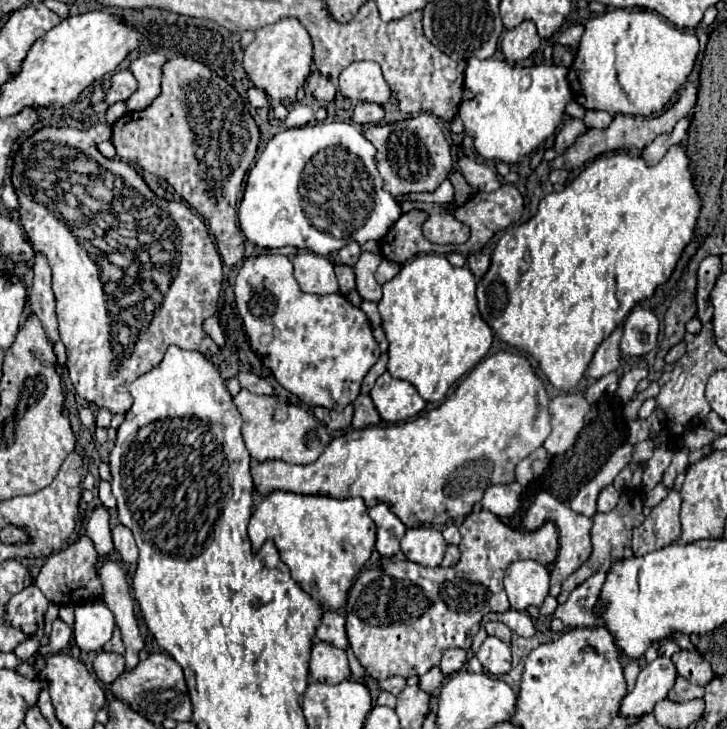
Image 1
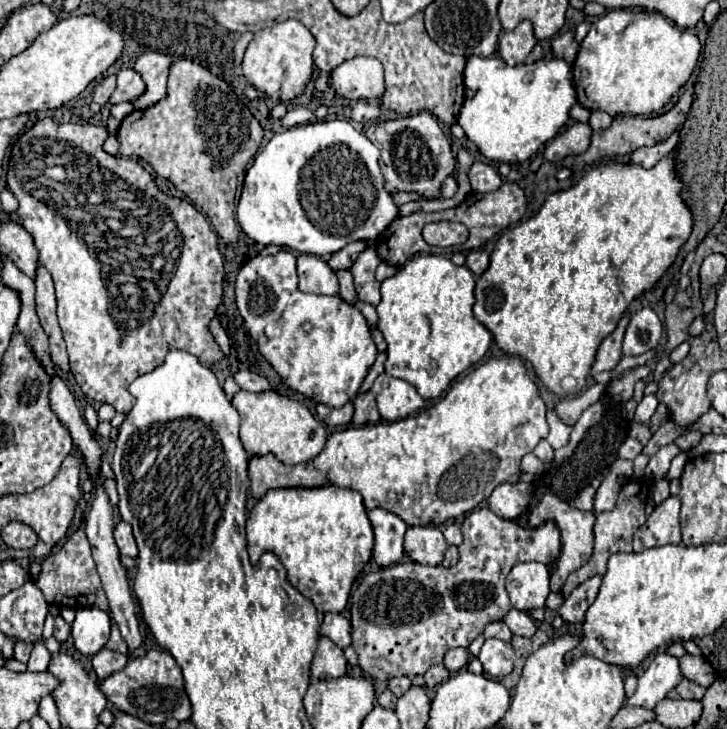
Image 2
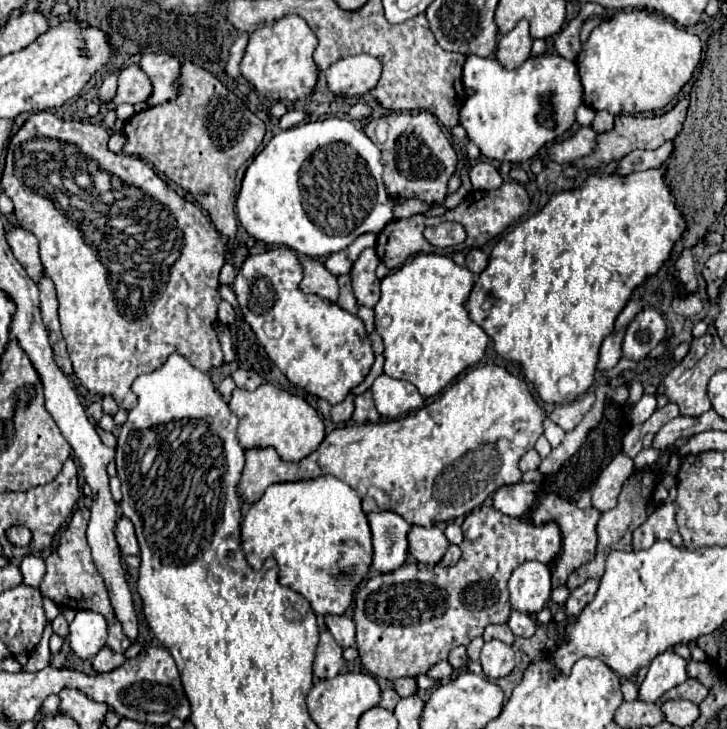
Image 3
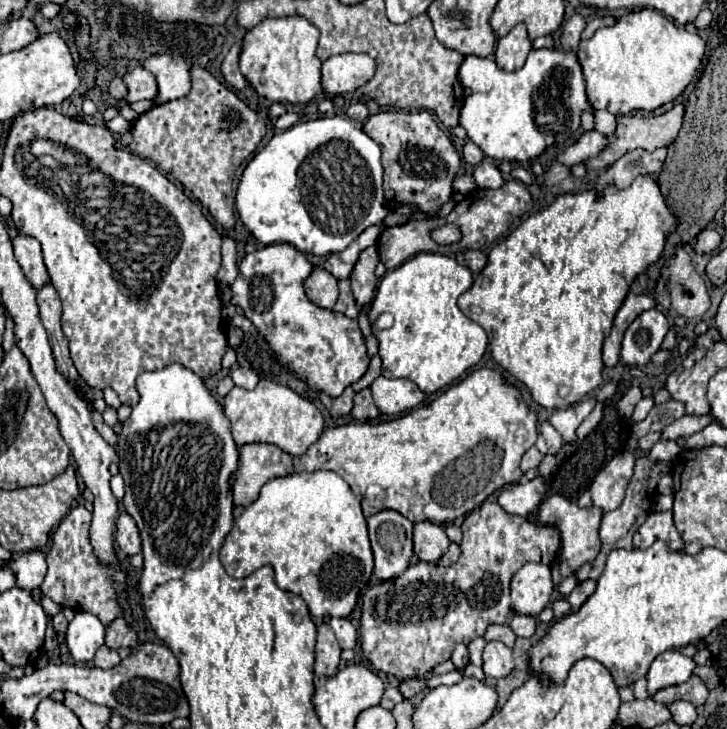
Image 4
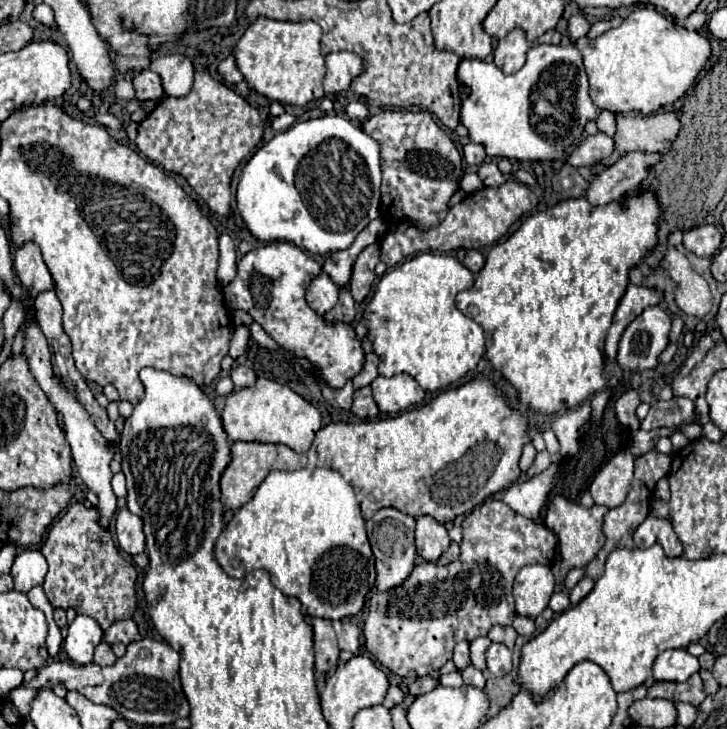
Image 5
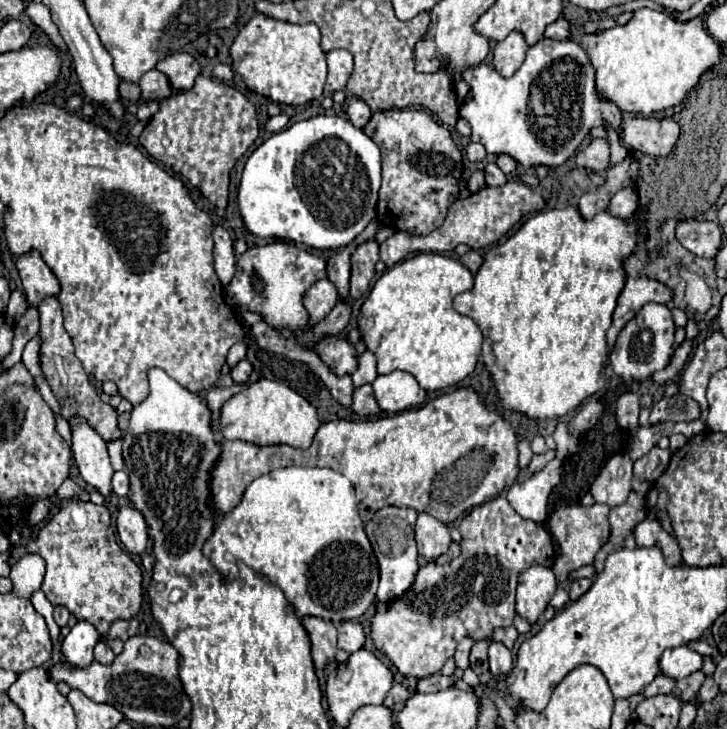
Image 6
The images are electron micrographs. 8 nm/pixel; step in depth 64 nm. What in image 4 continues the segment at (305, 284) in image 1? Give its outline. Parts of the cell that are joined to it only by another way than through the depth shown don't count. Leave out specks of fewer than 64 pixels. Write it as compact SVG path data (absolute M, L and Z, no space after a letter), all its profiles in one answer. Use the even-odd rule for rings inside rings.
M314 268L304 288L306 288L306 296L310 298L310 302L314 302L316 306L324 310L330 310L338 300L338 280L324 268Z

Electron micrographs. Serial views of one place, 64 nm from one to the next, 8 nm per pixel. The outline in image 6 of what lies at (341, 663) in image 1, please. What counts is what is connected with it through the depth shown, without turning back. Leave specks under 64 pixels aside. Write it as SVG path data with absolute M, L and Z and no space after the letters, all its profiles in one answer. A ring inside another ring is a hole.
M304 616L302 626L306 628L310 644L312 644L312 662L316 668L324 670L330 662L334 662L336 628L332 622L326 622L314 616Z

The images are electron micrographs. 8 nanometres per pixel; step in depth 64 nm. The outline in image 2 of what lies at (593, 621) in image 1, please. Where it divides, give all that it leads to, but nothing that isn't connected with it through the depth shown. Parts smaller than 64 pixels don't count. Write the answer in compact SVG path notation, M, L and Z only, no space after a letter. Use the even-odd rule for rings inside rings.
M594 576L590 580L586 580L584 584L580 584L560 606L558 614L566 620L566 622L584 622L584 614L588 610L588 606L596 600L598 588L600 588L600 576Z

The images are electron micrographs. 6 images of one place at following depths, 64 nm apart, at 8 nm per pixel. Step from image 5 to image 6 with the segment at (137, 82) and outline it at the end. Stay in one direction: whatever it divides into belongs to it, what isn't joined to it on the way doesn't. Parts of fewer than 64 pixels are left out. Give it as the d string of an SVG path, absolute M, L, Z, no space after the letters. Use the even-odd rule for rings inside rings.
M150 70L140 78L140 88L142 88L142 100L164 100L176 90L170 86L168 76L160 70Z

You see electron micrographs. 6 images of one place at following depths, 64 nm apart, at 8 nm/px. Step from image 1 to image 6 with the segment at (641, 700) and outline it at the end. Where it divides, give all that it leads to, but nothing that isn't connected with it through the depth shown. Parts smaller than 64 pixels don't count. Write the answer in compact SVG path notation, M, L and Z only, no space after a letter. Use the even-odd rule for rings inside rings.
M690 646L670 648L664 652L660 660L660 672L674 680L682 680L700 668L702 668L702 654L698 654Z

